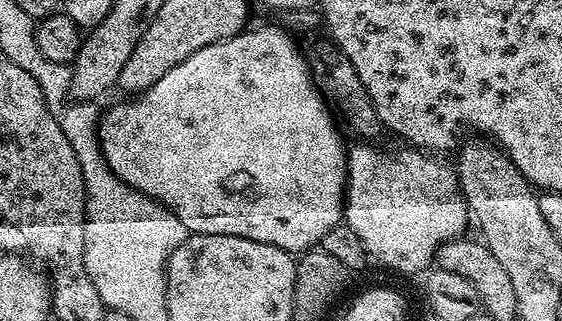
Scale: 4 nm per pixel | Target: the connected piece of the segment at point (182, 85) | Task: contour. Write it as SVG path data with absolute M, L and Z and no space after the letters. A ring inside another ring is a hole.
M279 25L253 27L225 41L205 45L205 49L197 49L197 53L185 57L185 61L173 65L173 69L169 69L169 73L165 73L161 81L154 83L147 91L136 94L132 103L115 103L108 111L104 110L99 125L99 147L109 169L122 183L167 207L177 217L177 221L185 225L188 233L245 237L249 241L277 245L277 249L302 253L318 248L325 233L340 226L347 189L347 151L343 147L342 137L339 136L340 128L333 118L333 112L311 78L311 69L307 65L304 52L299 52L291 40L294 39L292 32Z

